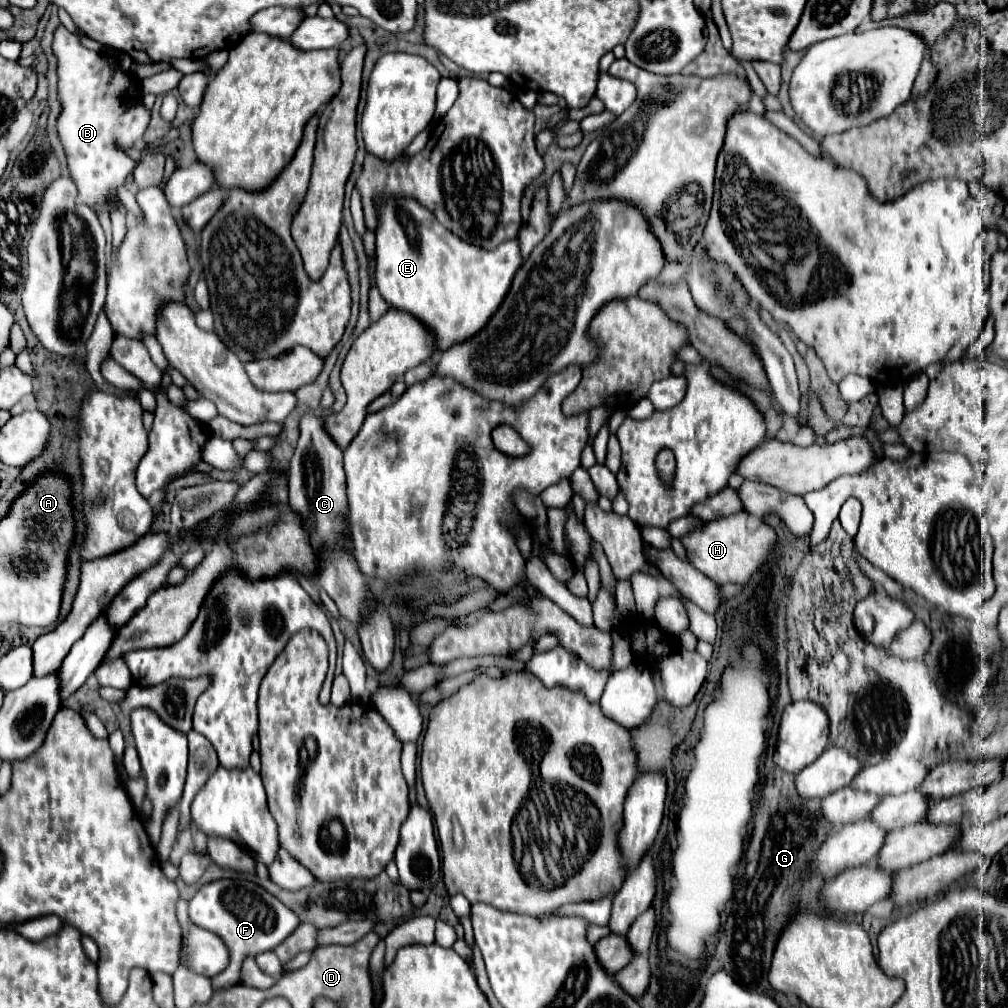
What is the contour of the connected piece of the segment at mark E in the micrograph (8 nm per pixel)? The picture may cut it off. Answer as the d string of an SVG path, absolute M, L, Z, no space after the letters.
M409 198L391 200L379 208L375 246L375 282L381 296L393 310L415 316L433 334L437 352L483 330L523 264L519 240L503 242L495 250L479 250L479 246L459 240L427 208Z

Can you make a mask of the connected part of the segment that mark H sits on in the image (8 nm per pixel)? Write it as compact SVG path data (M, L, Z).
M731 514L713 522L705 522L701 528L693 528L681 538L681 544L687 552L687 562L691 562L701 574L711 578L715 584L747 584L749 576L757 572L763 560L769 556L771 548L777 542L777 534L767 524L761 524L757 530L747 528L747 514Z

